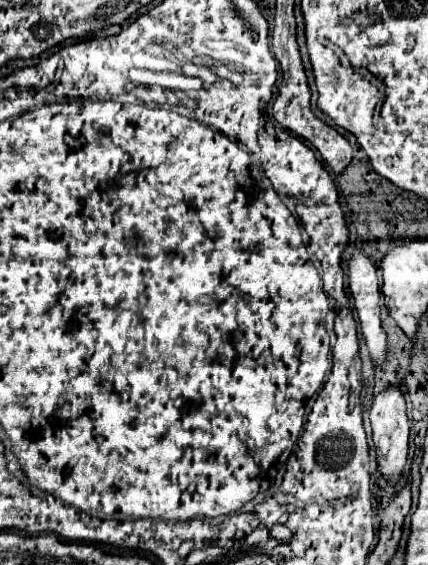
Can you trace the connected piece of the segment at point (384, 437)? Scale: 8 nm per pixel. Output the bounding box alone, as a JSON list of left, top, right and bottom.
[371,387,409,485]

